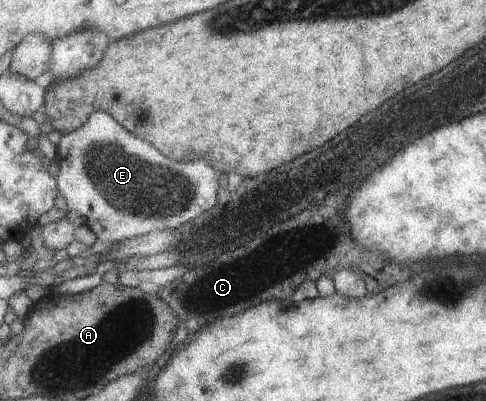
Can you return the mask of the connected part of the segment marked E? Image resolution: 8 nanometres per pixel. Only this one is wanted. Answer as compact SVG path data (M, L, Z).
M96 110L85 127L62 135L57 148L58 182L69 209L88 219L105 243L120 243L168 229L187 228L219 203L223 172L205 161L181 163L123 127L108 111Z

